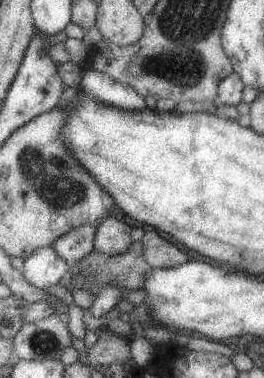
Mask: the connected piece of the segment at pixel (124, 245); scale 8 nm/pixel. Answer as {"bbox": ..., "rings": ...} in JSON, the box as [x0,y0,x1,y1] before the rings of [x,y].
{"bbox":[95,217,133,255],"rings":[[[106,217],[95,232],[95,251],[107,255],[126,254],[133,244],[130,232],[132,227],[115,217]]]}

